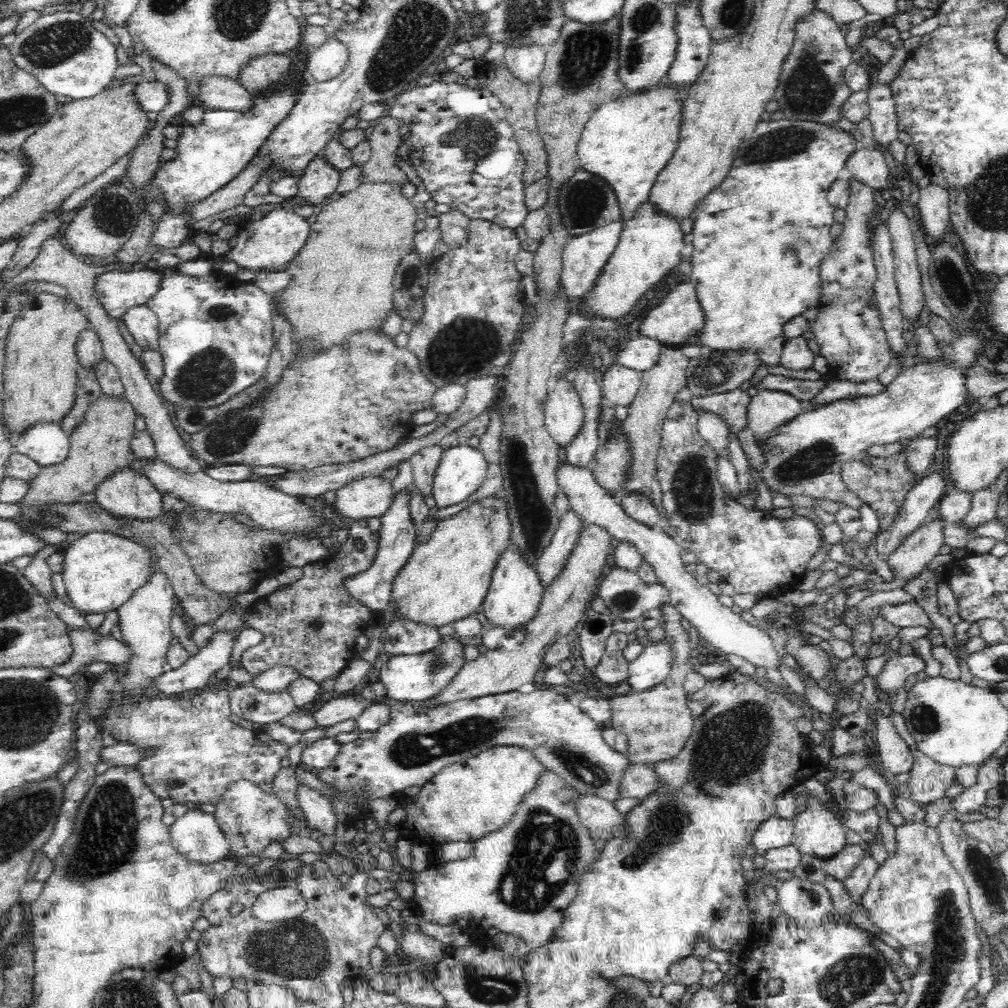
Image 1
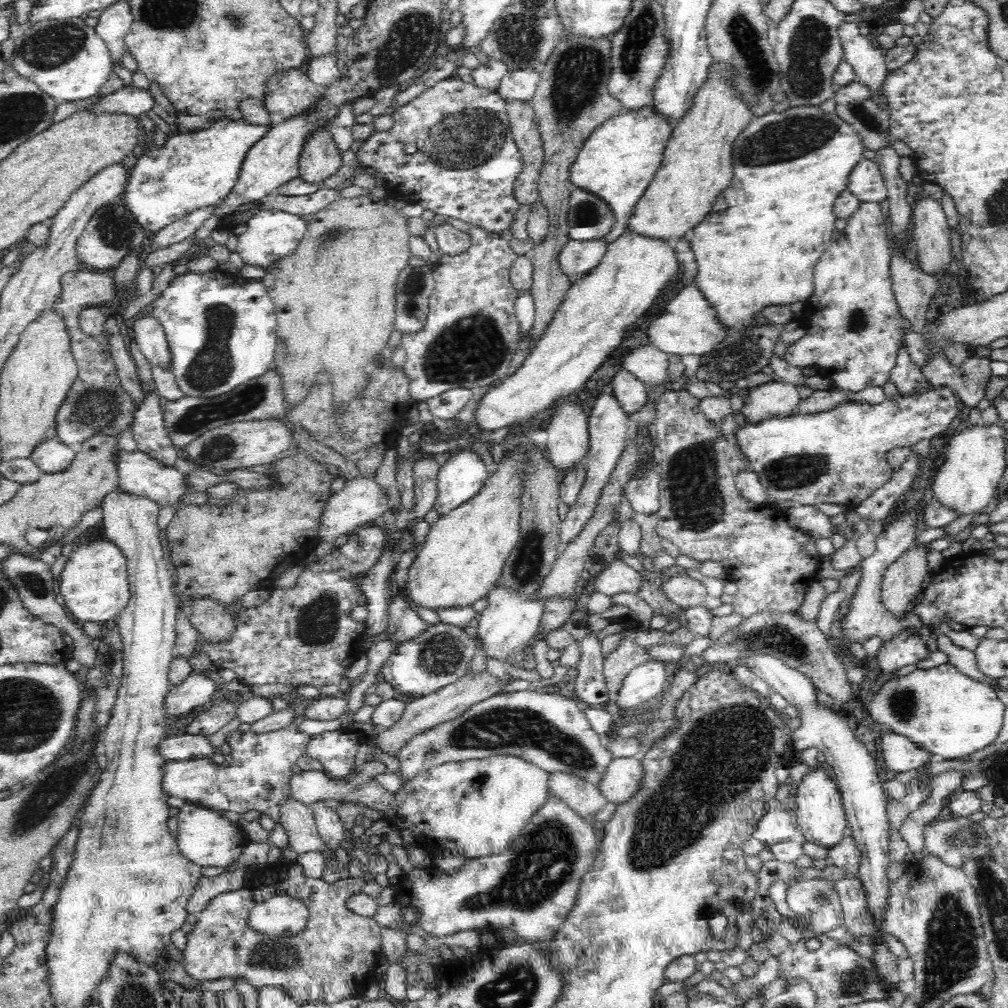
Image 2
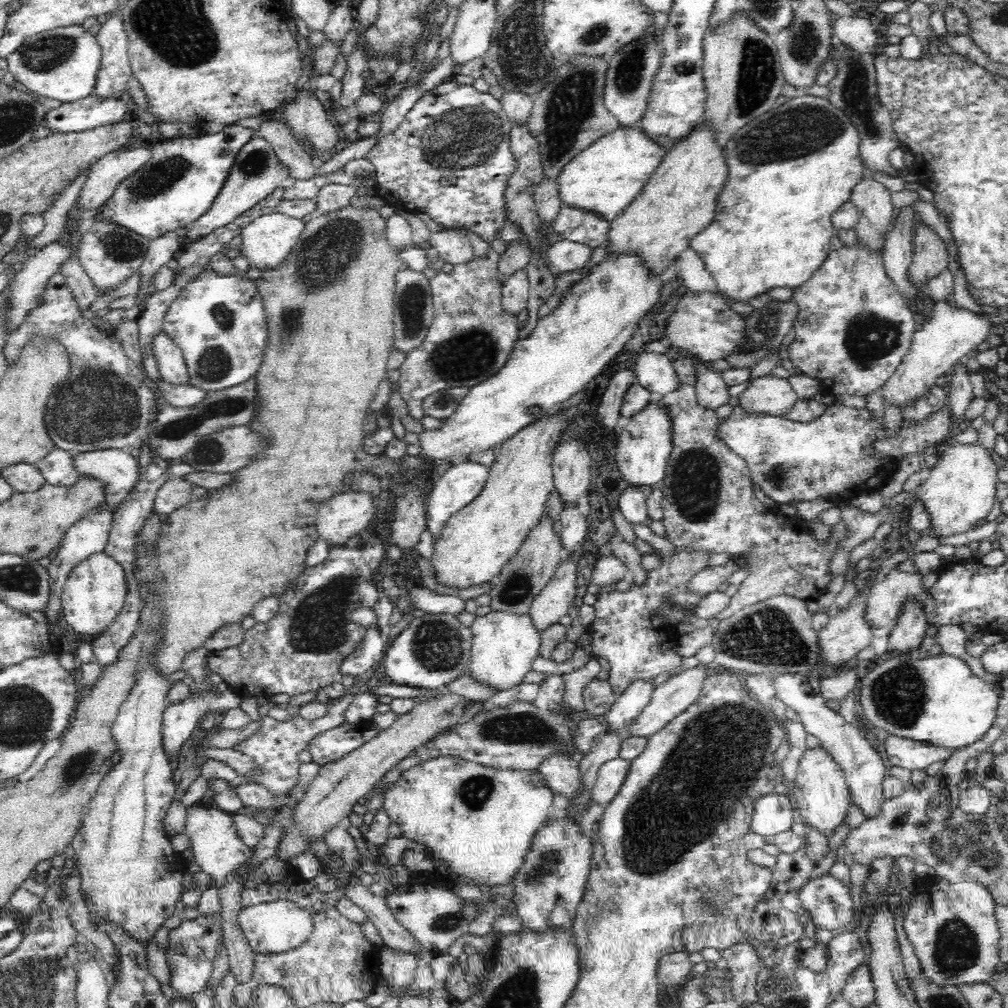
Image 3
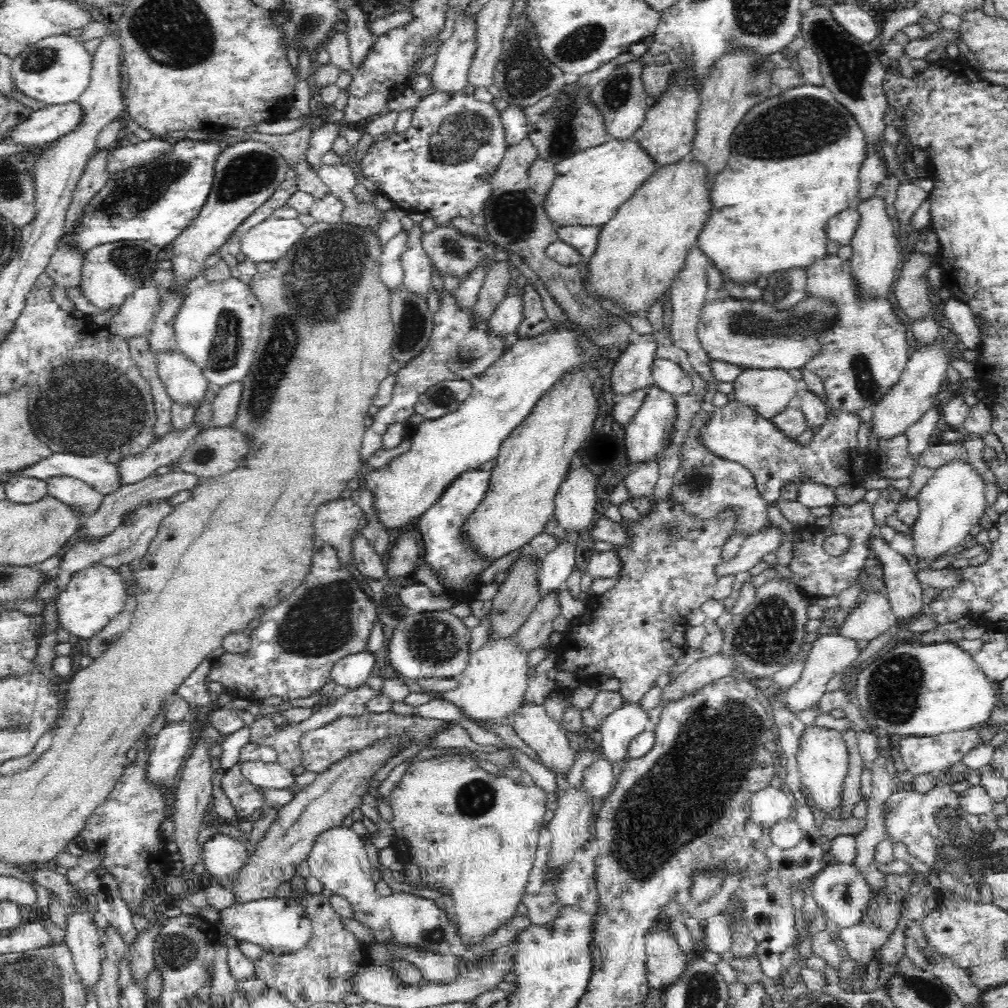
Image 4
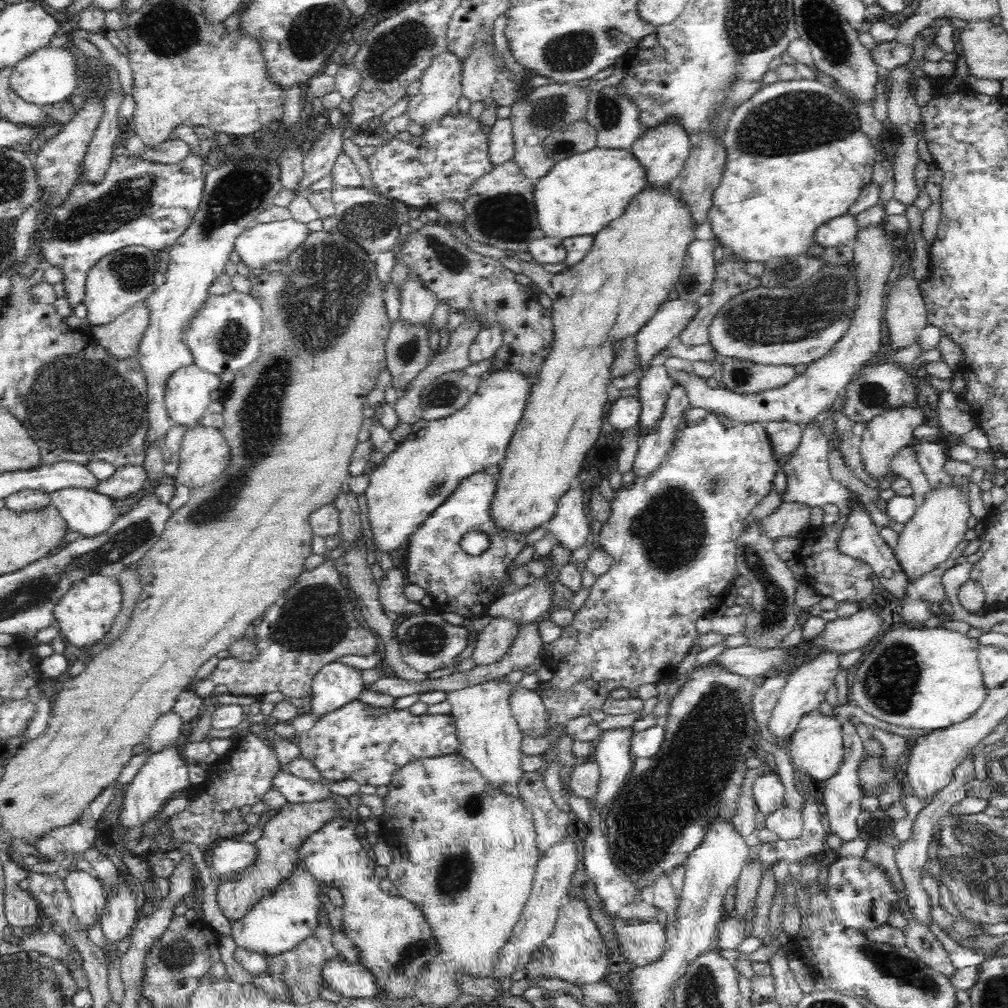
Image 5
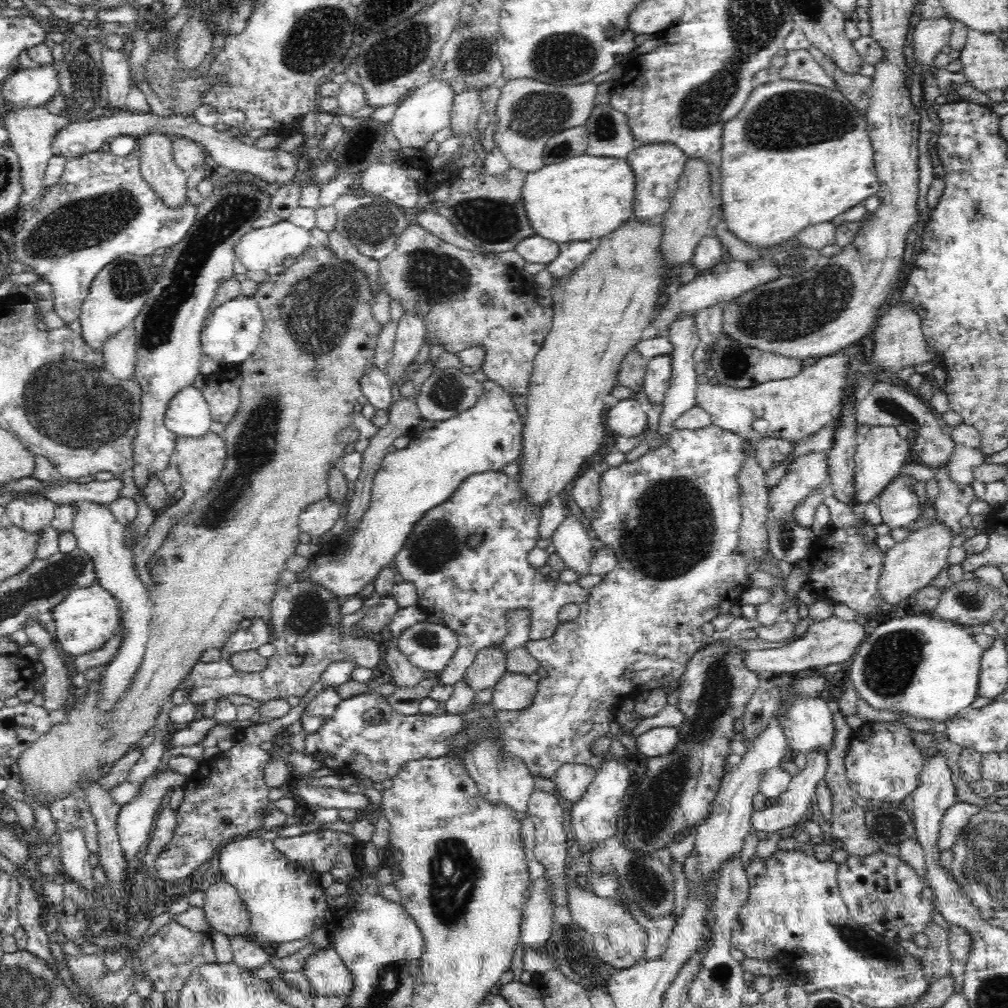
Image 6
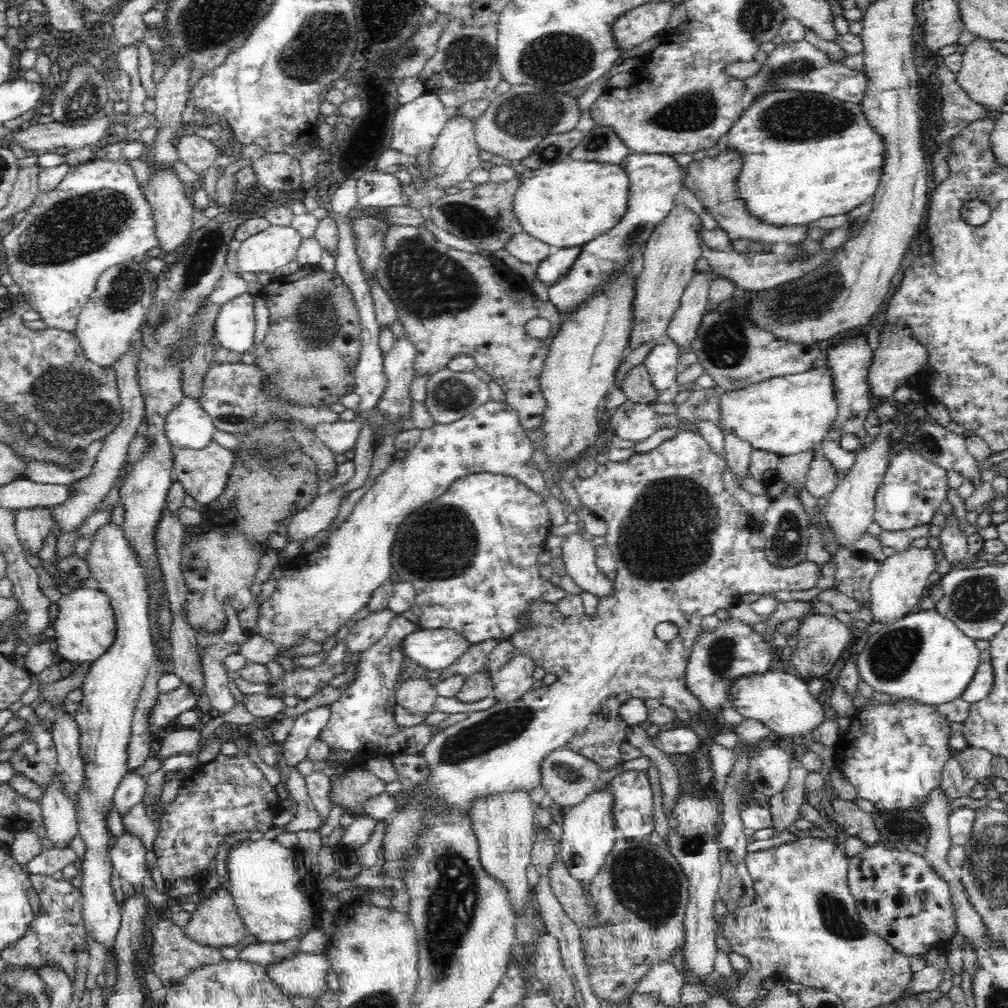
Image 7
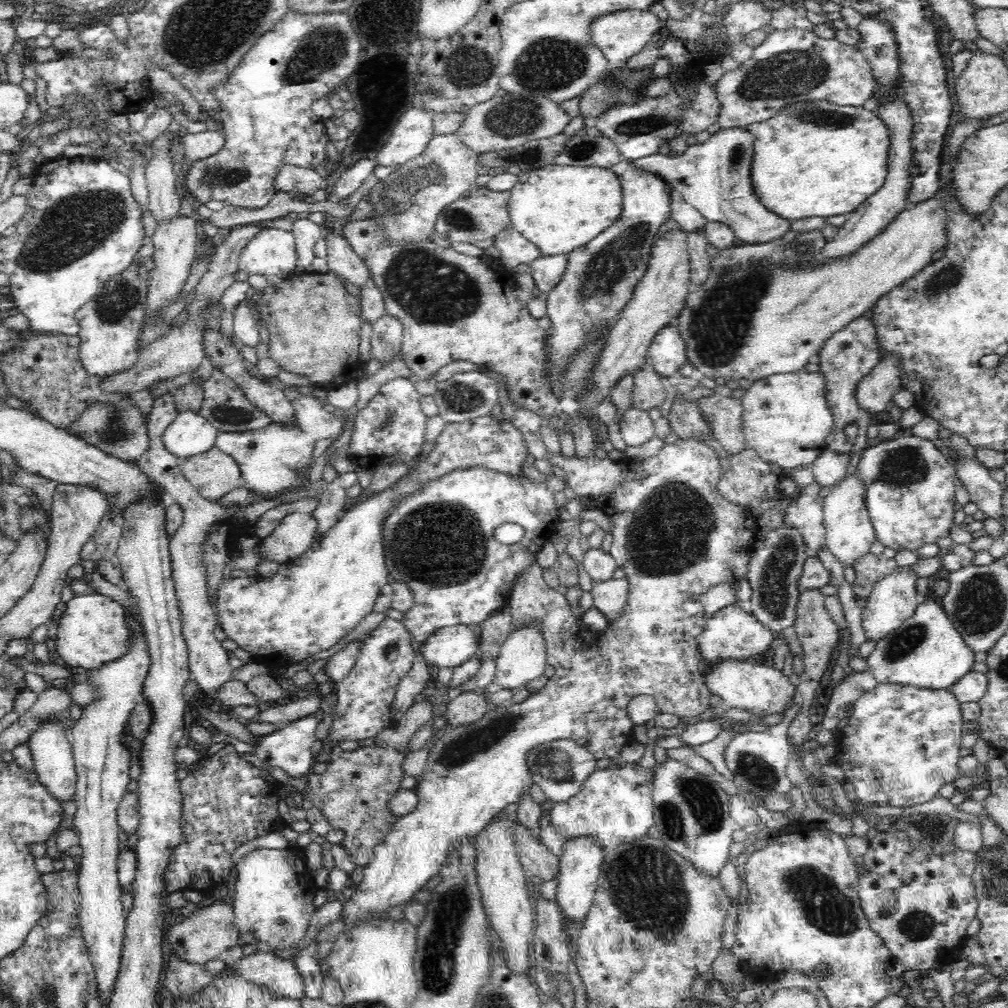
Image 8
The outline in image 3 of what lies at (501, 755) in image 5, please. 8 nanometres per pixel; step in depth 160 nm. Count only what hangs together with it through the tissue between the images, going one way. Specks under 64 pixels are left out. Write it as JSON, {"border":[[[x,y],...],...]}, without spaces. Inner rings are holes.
{"border":[[[491,609],[488,614],[475,619],[469,627],[473,635],[470,675],[494,685],[496,692],[518,684],[530,670],[530,664],[539,654],[538,648],[541,646],[541,632],[532,621],[532,614]]]}

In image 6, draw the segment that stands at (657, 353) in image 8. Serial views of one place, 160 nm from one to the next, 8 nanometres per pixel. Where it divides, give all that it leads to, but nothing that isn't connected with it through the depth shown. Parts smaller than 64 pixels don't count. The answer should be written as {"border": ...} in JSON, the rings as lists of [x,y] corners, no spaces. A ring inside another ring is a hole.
{"border":[[[656,356],[647,364],[642,388],[648,396],[649,406],[660,405],[668,390],[671,375],[671,357]]]}

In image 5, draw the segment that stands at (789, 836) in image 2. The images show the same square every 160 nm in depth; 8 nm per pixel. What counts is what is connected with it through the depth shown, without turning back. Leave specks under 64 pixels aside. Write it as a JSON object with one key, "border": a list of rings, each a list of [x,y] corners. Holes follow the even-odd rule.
{"border":[[[763,772],[753,782],[751,789],[756,803],[756,810],[766,817],[786,806],[784,799],[785,787],[780,778],[774,773]]]}

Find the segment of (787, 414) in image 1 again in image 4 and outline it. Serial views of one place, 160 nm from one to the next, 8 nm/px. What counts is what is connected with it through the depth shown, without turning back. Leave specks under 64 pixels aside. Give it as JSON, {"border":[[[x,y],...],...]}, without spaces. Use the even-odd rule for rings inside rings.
{"border":[[[742,367],[742,374],[733,383],[733,392],[738,402],[749,406],[756,414],[771,419],[792,405],[801,385],[784,369]]]}

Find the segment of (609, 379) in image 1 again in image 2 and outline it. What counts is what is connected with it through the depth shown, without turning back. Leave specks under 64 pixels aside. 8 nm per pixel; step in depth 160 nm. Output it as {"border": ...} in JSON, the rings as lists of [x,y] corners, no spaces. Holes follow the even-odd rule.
{"border":[[[621,369],[612,376],[612,396],[618,404],[628,413],[638,410],[647,399],[647,386],[642,380],[626,369]]]}

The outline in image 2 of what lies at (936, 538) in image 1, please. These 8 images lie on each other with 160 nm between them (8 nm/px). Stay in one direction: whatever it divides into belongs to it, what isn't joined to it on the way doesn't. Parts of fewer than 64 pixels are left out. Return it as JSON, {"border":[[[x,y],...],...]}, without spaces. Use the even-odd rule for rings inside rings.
{"border":[[[917,544],[896,558],[881,582],[882,601],[888,610],[898,614],[908,608],[908,603],[927,584],[930,574],[928,544]]]}

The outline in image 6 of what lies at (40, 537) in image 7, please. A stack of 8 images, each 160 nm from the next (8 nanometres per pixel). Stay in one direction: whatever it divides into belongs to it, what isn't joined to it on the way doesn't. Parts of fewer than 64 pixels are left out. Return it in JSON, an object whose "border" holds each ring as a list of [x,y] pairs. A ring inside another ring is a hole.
{"border":[[[32,494],[10,500],[3,508],[6,510],[7,523],[26,531],[40,531],[51,526],[56,506],[55,502],[43,494]]]}

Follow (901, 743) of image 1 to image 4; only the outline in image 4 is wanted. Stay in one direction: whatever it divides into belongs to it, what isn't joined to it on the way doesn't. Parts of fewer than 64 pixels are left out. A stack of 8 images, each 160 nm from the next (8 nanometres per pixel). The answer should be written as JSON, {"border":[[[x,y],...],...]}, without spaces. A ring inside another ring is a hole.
{"border":[[[987,722],[974,730],[932,737],[896,737],[891,744],[897,747],[907,770],[914,775],[939,775],[979,744],[979,732],[986,726]]]}

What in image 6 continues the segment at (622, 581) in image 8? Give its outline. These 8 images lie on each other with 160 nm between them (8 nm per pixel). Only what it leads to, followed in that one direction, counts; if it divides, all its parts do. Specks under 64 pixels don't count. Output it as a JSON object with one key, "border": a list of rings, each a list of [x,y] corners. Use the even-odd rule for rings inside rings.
{"border":[[[576,511],[568,515],[568,518],[564,518],[551,536],[551,544],[555,546],[556,553],[566,569],[578,573],[580,579],[590,574],[590,560],[592,560],[593,547],[587,529],[588,523]]]}

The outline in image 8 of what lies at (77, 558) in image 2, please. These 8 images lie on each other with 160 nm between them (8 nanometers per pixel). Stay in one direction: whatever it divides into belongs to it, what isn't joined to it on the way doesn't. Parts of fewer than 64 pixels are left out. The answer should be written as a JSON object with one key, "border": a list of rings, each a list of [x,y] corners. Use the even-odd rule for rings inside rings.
{"border":[[[98,593],[74,594],[58,620],[56,647],[61,660],[71,666],[93,669],[118,658],[129,645],[125,609],[116,600]]]}

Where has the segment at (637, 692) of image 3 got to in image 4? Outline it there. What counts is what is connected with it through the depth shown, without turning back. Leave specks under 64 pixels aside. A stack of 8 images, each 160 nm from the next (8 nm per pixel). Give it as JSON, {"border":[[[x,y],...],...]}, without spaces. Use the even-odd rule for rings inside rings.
{"border":[[[624,701],[619,709],[613,710],[600,722],[602,736],[601,749],[604,758],[621,768],[626,760],[629,742],[641,732],[646,731],[646,723],[650,718],[644,710],[642,702]]]}

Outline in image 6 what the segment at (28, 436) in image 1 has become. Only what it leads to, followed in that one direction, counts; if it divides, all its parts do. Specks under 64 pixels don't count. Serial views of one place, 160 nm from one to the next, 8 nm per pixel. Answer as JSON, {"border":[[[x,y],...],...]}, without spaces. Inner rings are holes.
{"border":[[[80,499],[78,502],[69,502],[67,505],[74,510],[71,532],[76,537],[77,548],[92,555],[95,560],[96,582],[122,601],[119,619],[123,620],[125,640],[118,648],[114,659],[108,664],[108,668],[102,672],[104,675],[103,698],[102,704],[98,706],[100,709],[111,710],[113,702],[124,692],[144,656],[146,642],[148,642],[148,619],[152,603],[149,600],[144,581],[140,580],[134,569],[132,549],[124,547],[127,526],[116,521],[106,504]]]}

